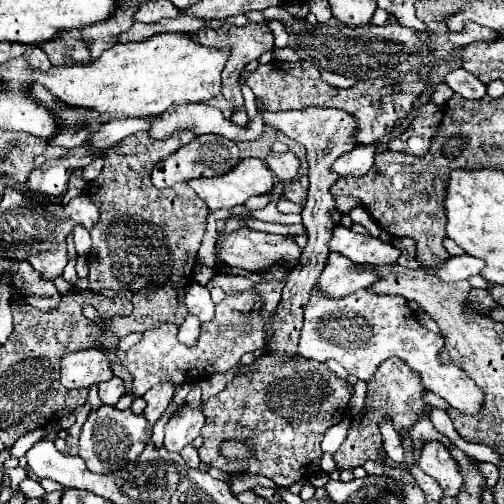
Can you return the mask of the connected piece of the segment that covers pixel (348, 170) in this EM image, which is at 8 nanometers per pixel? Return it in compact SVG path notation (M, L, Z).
M369 143L369 145L359 145L351 149L349 153L343 153L335 163L333 171L339 175L365 175L375 161L379 143Z

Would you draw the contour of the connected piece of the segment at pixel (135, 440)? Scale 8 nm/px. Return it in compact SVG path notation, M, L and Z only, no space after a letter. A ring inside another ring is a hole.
M101 405L91 411L85 425L79 433L79 457L87 463L87 469L93 473L113 473L123 469L123 465L137 461L151 437L151 423L145 415L135 415L131 409L119 411L111 405Z

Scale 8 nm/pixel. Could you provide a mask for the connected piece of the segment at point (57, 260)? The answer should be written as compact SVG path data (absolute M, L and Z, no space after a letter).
M61 241L57 245L57 249L53 249L49 253L35 253L33 257L29 257L29 263L45 279L53 279L55 275L61 275L67 265L67 241Z

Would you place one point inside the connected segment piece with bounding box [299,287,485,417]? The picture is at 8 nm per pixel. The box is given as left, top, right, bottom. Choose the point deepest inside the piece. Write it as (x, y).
(360, 331)

